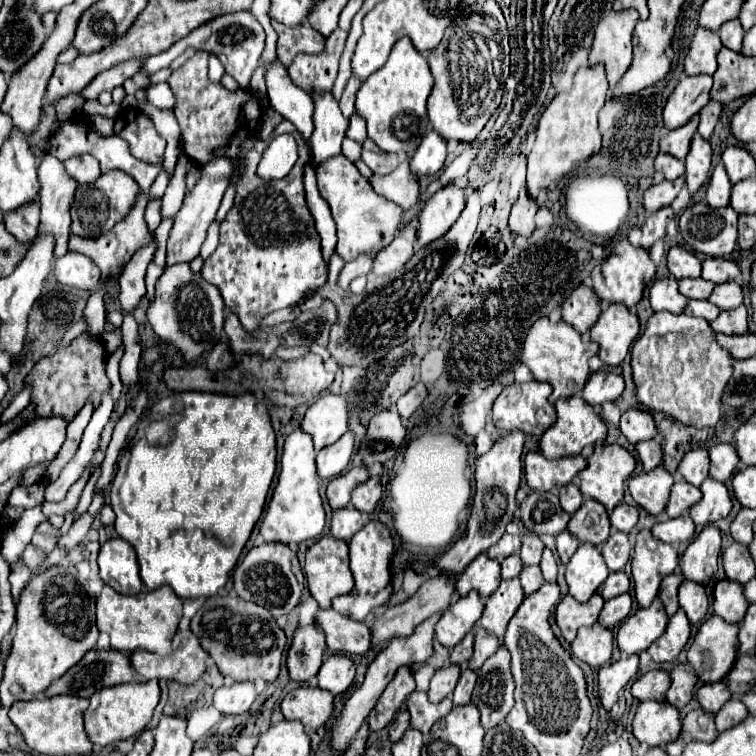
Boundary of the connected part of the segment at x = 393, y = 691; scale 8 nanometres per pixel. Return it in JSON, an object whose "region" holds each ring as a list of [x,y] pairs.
{"region":[[[400,667],[394,675],[394,679],[388,683],[388,687],[384,689],[384,693],[380,695],[376,707],[370,713],[368,725],[372,731],[380,731],[384,729],[396,715],[396,711],[402,707],[404,699],[416,689],[414,683],[414,675],[410,667]]]}

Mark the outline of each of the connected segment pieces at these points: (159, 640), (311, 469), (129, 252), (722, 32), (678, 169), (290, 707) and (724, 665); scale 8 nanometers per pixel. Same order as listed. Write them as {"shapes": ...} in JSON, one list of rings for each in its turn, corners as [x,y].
{"shapes":[[[[104,585],[96,601],[96,625],[98,631],[110,635],[110,647],[116,651],[130,653],[134,649],[148,649],[152,653],[168,653],[170,641],[178,629],[182,617],[182,599],[176,597],[174,589],[162,585],[156,591],[142,591],[138,595],[122,595],[110,585]]],[[[296,429],[284,443],[284,453],[280,459],[278,483],[272,491],[272,499],[266,509],[266,517],[260,525],[260,535],[264,541],[278,543],[302,543],[306,539],[316,539],[324,529],[324,507],[320,497],[320,479],[316,473],[316,451],[308,433]]],[[[140,191],[136,203],[132,205],[130,213],[124,217],[124,221],[116,223],[114,229],[110,229],[108,233],[104,233],[104,237],[98,237],[96,241],[84,241],[82,237],[70,237],[70,241],[68,241],[68,249],[78,251],[78,253],[84,253],[86,257],[90,257],[90,259],[100,267],[102,277],[108,277],[108,275],[118,277],[122,265],[126,265],[126,261],[130,261],[130,257],[132,257],[140,247],[151,243],[154,239],[154,235],[148,231],[144,219],[147,203],[148,193],[142,193],[142,191]]],[[[738,19],[726,21],[726,23],[718,29],[718,35],[720,35],[724,47],[728,47],[728,49],[732,49],[732,51],[740,51],[742,37],[744,37],[744,29],[742,29],[742,25],[740,25]]],[[[660,153],[656,157],[656,171],[662,175],[662,179],[674,181],[674,179],[684,175],[684,163],[676,161],[674,157],[666,157],[664,153]]],[[[298,687],[290,691],[282,701],[282,713],[286,719],[298,719],[306,731],[322,727],[332,715],[332,693],[320,687]]],[[[716,615],[700,625],[688,649],[688,663],[704,683],[720,681],[732,669],[738,651],[736,629],[738,625],[730,625]]]]}

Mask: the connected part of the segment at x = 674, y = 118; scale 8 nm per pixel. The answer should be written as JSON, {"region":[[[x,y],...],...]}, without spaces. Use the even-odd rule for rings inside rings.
{"region":[[[710,75],[682,77],[682,81],[668,97],[662,113],[666,129],[678,129],[686,125],[710,101],[710,89],[712,89]]]}

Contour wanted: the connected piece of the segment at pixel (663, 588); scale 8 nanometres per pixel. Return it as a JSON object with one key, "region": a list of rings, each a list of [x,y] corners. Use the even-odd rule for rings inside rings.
{"region":[[[668,575],[660,583],[658,597],[664,603],[664,609],[666,609],[668,617],[672,617],[678,611],[678,587],[680,587],[680,583],[682,583],[682,579],[676,577],[676,575]]]}

